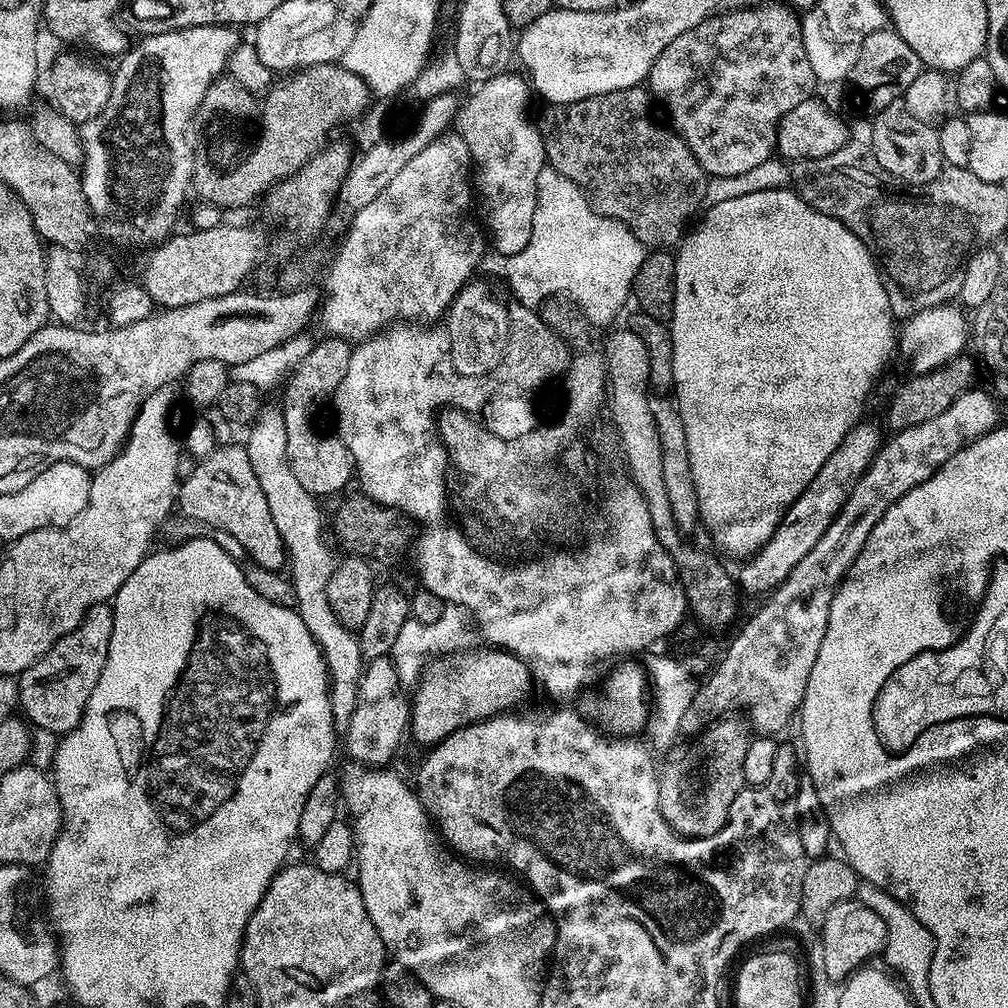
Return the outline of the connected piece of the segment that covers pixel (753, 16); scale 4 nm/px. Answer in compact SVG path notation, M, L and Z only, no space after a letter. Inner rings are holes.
M759 4L750 8L721 11L719 14L711 16L706 22L694 26L694 30L686 30L686 34L674 38L674 42L670 42L670 46L666 46L666 50L662 50L662 54L658 54L646 81L651 95L655 97L658 104L658 99L660 99L661 106L668 111L669 118L667 117L667 119L670 121L671 127L679 132L682 139L687 142L694 158L703 166L709 177L746 174L746 170L754 170L754 166L762 166L767 160L773 159L776 147L776 127L780 124L780 120L795 104L809 99L813 95L812 84L817 83L816 76L810 70L810 58L806 58L806 46L802 42L801 17L788 6L783 8L780 4Z

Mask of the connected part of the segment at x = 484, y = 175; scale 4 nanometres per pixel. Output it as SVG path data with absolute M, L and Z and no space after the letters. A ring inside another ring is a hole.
M509 70L500 72L494 78L483 81L480 88L468 101L464 100L458 113L459 135L464 137L466 146L472 155L474 165L474 188L478 193L478 204L484 207L482 224L486 229L487 239L496 247L501 258L518 254L530 242L530 230L534 226L534 210L536 209L536 187L538 174L546 167L544 158L544 139L540 137L540 129L528 117L528 96L530 85L523 75Z

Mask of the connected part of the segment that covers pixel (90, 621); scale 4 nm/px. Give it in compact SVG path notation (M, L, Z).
M107 603L94 604L91 610L84 616L84 623L80 627L75 628L73 632L67 632L60 638L58 642L54 642L54 646L50 646L50 650L42 658L38 658L33 662L27 670L20 673L18 677L18 708L21 713L26 717L27 723L34 726L37 724L44 732L57 732L57 734L63 734L66 732L72 732L78 726L78 722L82 718L82 714L86 710L86 702L90 702L90 694L94 690L94 686L98 686L98 678L102 674L102 670L106 666L106 654L110 650L110 634L114 630L114 614L111 607Z

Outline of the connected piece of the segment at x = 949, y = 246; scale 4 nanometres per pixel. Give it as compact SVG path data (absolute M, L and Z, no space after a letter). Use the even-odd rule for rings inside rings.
M856 142L842 146L842 150L826 158L793 163L790 180L795 192L811 208L841 220L867 246L869 252L878 258L880 280L884 283L893 317L907 318L924 308L946 304L959 297L964 266L974 248L972 220L988 220L992 216L994 185L990 182L982 182L982 178L978 178L978 174L974 174L967 167L945 167L938 174L938 178L934 178L929 184L909 190L892 179L892 175L873 156L867 143Z

